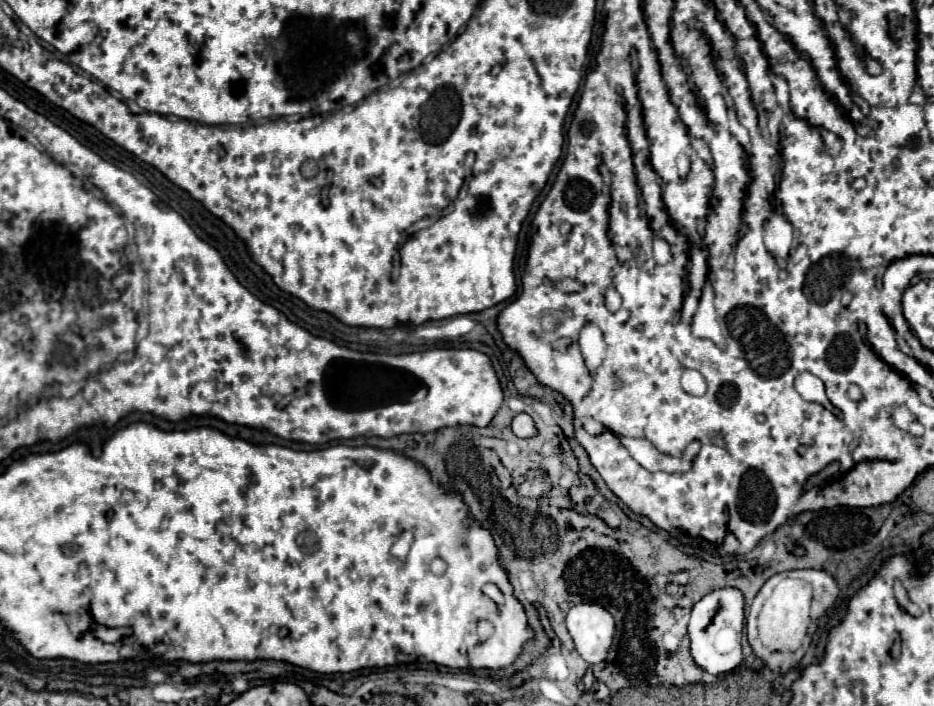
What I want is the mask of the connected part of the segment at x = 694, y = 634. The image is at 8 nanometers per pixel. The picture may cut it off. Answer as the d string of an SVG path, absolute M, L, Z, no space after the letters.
M721 587L707 593L699 599L691 611L689 637L691 637L691 655L699 667L711 675L729 673L741 663L741 631L745 617L743 593L737 587Z

